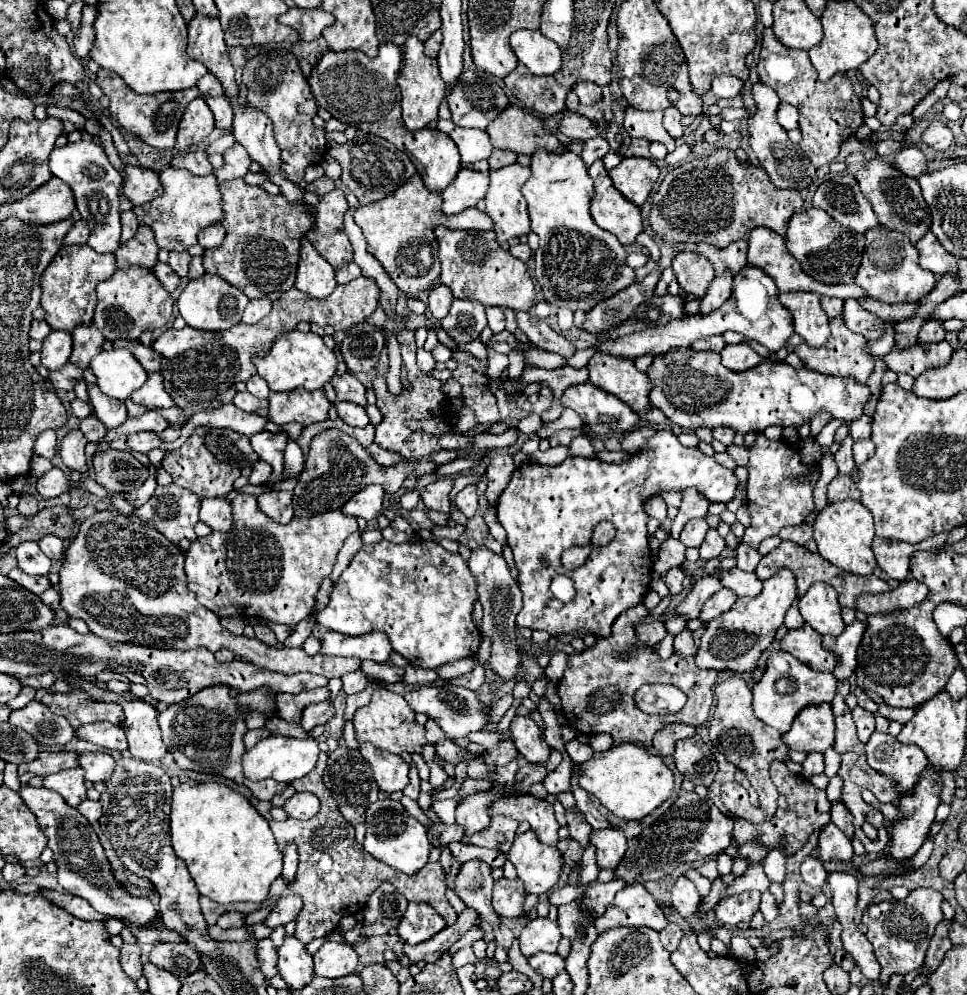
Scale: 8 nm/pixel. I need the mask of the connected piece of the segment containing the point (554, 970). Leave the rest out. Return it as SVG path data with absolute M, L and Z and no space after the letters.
M539 953L529 959L529 965L547 979L553 979L561 971L565 971L565 959L557 953Z

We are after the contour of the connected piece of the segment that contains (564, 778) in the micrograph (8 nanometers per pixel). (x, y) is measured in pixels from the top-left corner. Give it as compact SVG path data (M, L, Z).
M564 755L559 766L545 777L543 785L549 794L571 791L569 783L572 766L573 761L571 758L568 755Z

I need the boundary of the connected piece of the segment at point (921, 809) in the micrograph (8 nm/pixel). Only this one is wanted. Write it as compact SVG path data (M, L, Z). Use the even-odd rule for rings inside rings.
M927 765L923 769L923 773L919 775L913 791L909 795L901 797L901 801L899 801L899 809L901 809L901 813L907 815L907 819L895 823L895 827L893 827L893 845L891 845L889 855L893 855L895 859L907 859L923 845L923 841L925 841L925 837L927 837L927 833L929 833L929 829L933 825L935 809L941 803L941 791L943 791L941 771L935 769L933 765Z

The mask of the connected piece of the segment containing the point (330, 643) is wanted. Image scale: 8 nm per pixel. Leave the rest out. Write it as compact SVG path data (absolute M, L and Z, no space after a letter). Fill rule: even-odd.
M327 631L321 639L321 651L319 655L325 657L359 657L371 659L375 663L387 663L391 655L391 643L385 633L369 633L359 637L347 637L339 635L335 631Z

